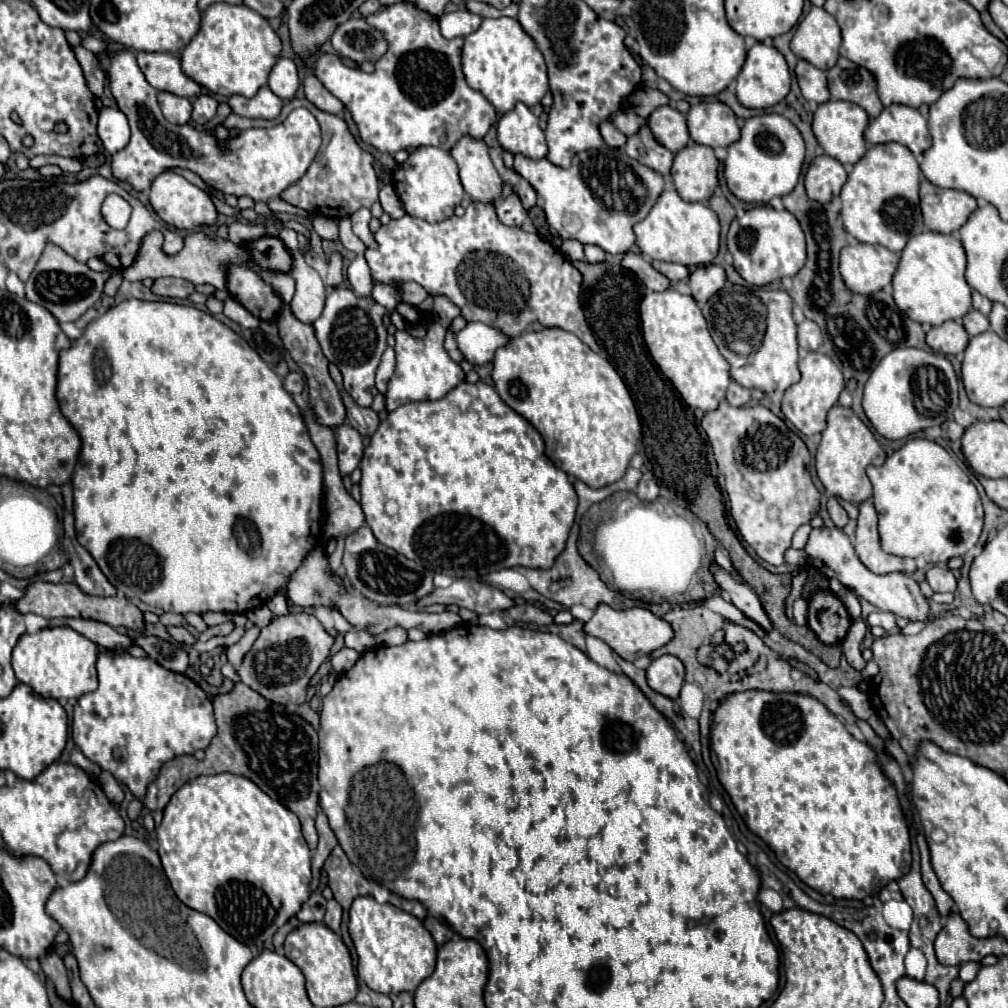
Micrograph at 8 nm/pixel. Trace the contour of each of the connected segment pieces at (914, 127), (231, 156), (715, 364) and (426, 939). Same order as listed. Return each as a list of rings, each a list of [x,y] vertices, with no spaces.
[[[889,105],[881,111],[879,117],[871,119],[865,139],[869,145],[883,145],[897,141],[913,151],[917,159],[929,149],[931,135],[927,119],[913,107],[907,105]]]
[[[119,51],[115,55],[109,55],[109,59],[103,59],[103,55],[105,53],[99,55],[101,69],[109,75],[111,93],[117,101],[117,107],[119,107],[119,111],[123,111],[127,115],[129,125],[131,125],[131,141],[125,149],[121,149],[119,153],[113,155],[111,169],[113,169],[113,177],[117,181],[127,181],[135,191],[145,191],[145,189],[149,191],[151,181],[157,175],[165,173],[167,169],[183,167],[183,169],[197,173],[209,187],[225,193],[225,195],[235,195],[235,197],[247,195],[253,201],[267,203],[269,199],[279,199],[283,189],[287,189],[287,185],[295,185],[295,181],[299,181],[299,177],[303,177],[303,173],[307,171],[307,167],[311,165],[311,161],[315,159],[315,155],[319,151],[319,145],[321,145],[319,123],[303,107],[295,109],[281,125],[267,127],[267,129],[245,129],[235,137],[229,135],[229,129],[225,125],[217,125],[213,131],[199,131],[191,123],[173,125],[163,117],[159,103],[157,103],[157,91],[143,77],[143,73],[135,61],[135,51]]]
[[[667,289],[663,293],[647,293],[641,301],[639,311],[643,339],[663,375],[675,385],[675,389],[691,409],[715,411],[725,399],[727,387],[731,383],[731,365],[713,343],[705,317],[695,299],[675,289]]]
[[[357,897],[349,911],[349,935],[357,951],[357,975],[369,989],[385,995],[415,991],[417,985],[435,971],[437,943],[423,923],[389,903],[377,903],[373,897]]]

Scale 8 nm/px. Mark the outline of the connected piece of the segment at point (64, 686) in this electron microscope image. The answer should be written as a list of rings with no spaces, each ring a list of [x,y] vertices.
[[[45,627],[35,635],[25,633],[13,649],[13,671],[17,681],[29,685],[41,697],[79,699],[97,689],[97,645],[71,627]]]

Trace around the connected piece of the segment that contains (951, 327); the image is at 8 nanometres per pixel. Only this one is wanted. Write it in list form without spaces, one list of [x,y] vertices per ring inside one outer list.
[[[945,321],[939,327],[931,327],[927,333],[927,345],[945,355],[957,355],[965,351],[969,343],[969,335],[963,329],[961,321]]]

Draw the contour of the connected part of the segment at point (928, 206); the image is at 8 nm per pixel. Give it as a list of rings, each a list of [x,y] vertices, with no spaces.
[[[921,179],[921,211],[925,225],[937,233],[955,233],[977,209],[975,197],[965,191],[941,189]]]

